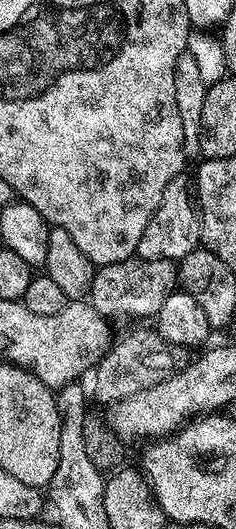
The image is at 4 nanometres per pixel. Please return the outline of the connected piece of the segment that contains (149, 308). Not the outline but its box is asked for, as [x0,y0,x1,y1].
[89,257,179,321]

